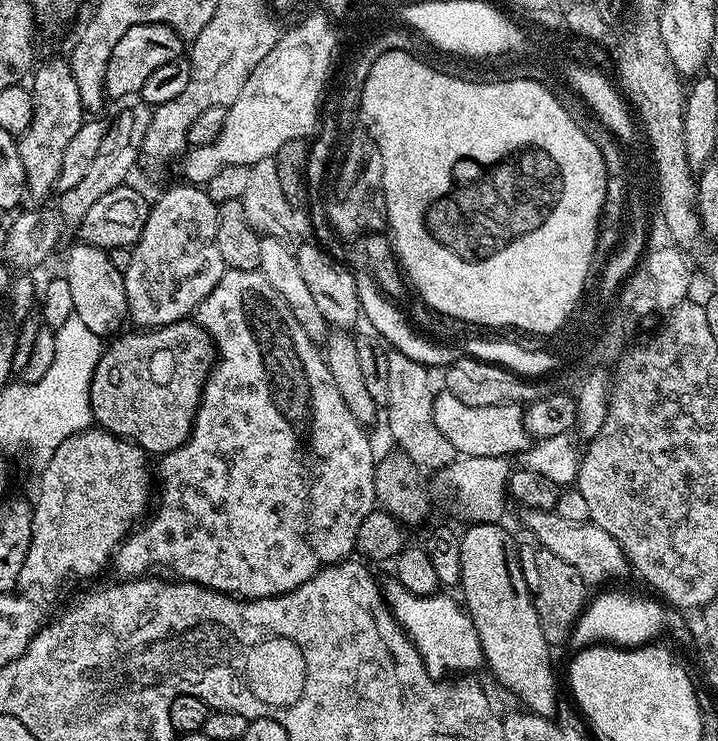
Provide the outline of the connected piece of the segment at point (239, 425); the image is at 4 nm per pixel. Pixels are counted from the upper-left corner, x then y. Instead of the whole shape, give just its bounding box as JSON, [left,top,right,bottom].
[114,270,378,600]

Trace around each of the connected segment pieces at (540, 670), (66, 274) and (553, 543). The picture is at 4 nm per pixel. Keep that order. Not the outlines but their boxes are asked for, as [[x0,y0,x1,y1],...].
[[459,523,556,717],[62,242,128,338],[524,509,630,586]]

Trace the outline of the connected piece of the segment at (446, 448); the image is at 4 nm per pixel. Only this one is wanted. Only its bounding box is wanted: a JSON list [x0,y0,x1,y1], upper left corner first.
[386,351,458,474]

